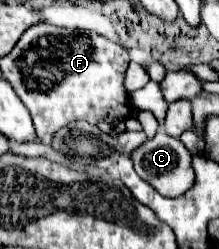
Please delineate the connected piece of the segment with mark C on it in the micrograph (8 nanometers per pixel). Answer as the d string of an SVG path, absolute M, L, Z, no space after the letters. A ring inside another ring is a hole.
M162 128L154 138L150 138L146 144L134 150L130 156L134 160L136 174L142 180L146 180L150 186L154 186L162 196L182 196L194 184L194 170L190 164L192 154L184 148L184 144L178 138L164 134Z

